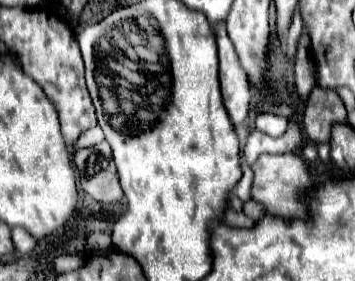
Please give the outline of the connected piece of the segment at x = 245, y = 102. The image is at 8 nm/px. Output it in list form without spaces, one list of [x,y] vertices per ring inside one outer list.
[[[221,26],[221,30],[217,32],[217,44],[219,44],[219,82],[223,104],[227,108],[233,126],[241,126],[249,114],[253,94],[249,90],[249,84],[245,82],[245,74],[241,74],[241,64],[237,62],[229,36],[225,34],[225,26]]]

